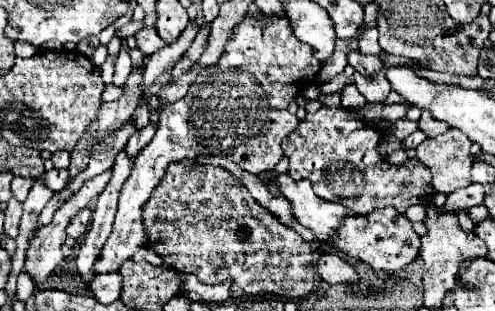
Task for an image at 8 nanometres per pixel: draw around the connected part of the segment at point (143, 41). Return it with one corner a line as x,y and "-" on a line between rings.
143,27
143,29
135,35
135,39
137,39
139,49
141,49
143,53
147,53
147,55
151,55
151,53
155,53
155,51
159,51
159,49
165,47
163,39
157,35
157,31
155,31
153,27

